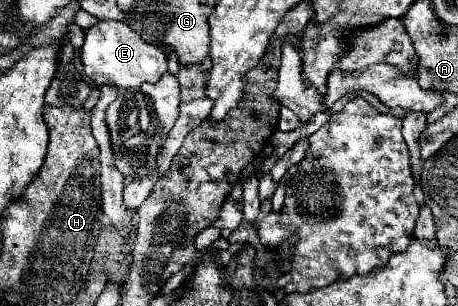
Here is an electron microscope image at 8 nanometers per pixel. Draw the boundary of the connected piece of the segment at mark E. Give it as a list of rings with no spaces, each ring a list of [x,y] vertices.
[[[98,21],[94,27],[90,27],[86,31],[80,59],[84,63],[84,73],[96,85],[108,83],[114,87],[138,87],[144,81],[156,83],[168,69],[164,53],[156,45],[146,43],[122,21]]]

